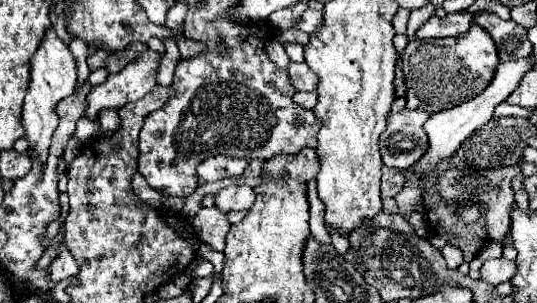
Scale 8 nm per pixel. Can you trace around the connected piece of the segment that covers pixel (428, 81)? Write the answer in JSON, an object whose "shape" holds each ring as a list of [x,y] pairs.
{"shape":[[[476,24],[468,34],[440,40],[410,40],[402,54],[402,72],[406,80],[406,108],[422,108],[430,114],[472,100],[492,80],[494,68],[500,62],[494,40]]]}

